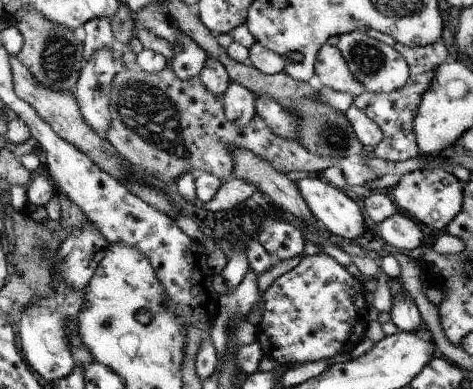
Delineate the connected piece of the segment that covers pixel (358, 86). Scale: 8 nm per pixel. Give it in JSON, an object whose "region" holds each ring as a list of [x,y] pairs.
{"region":[[[326,42],[320,47],[314,69],[322,85],[334,91],[350,91],[354,98],[366,93],[364,85],[356,81],[356,77],[350,73],[344,57],[336,46],[331,46]]]}

